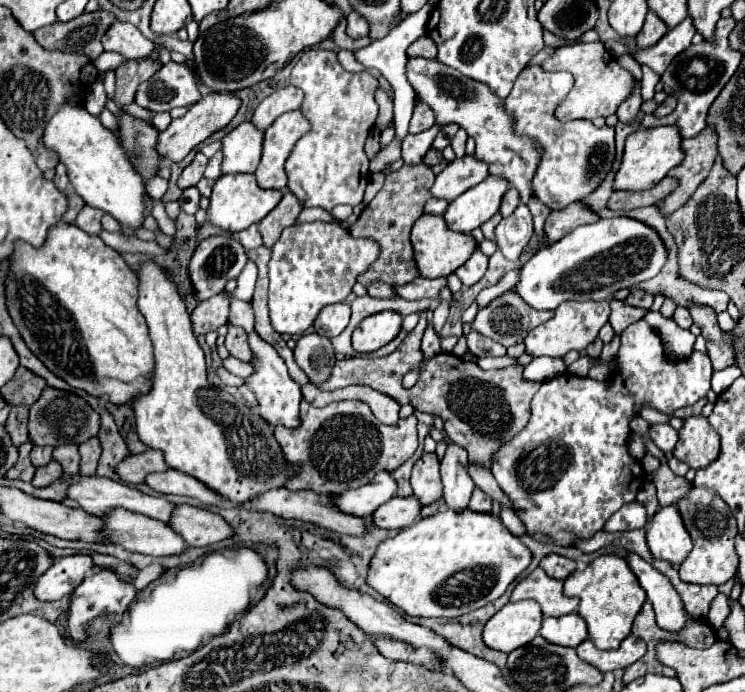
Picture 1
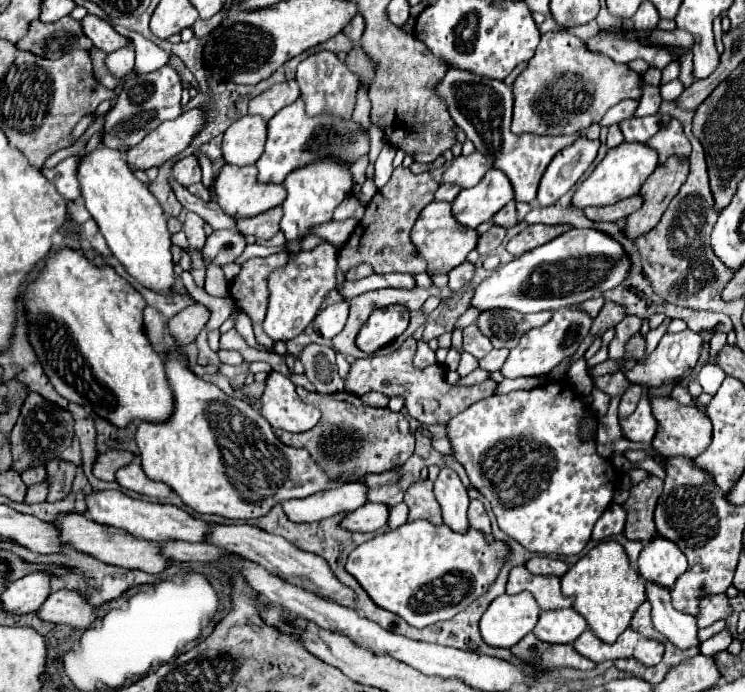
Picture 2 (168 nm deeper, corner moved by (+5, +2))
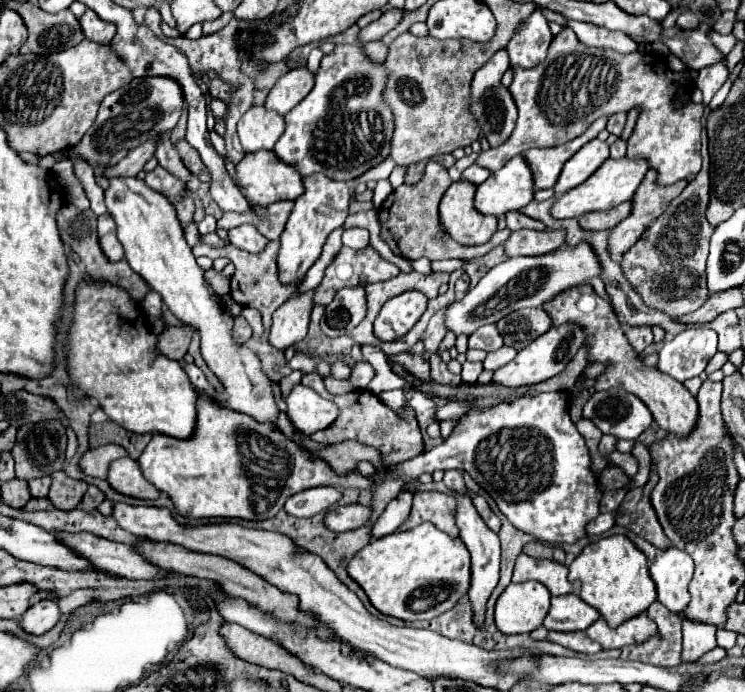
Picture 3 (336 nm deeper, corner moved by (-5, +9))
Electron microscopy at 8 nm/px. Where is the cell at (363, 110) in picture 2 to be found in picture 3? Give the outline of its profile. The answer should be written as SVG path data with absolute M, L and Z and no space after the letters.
M368 42L368 44L364 44L364 52L366 52L366 56L368 56L374 64L382 64L382 62L386 60L388 48L386 48L382 42Z

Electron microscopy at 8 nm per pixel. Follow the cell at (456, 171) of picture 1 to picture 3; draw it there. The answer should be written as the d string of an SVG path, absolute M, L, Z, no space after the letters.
M562 28L562 32L552 40L548 56L544 62L540 62L534 68L514 68L514 80L510 84L510 92L514 96L514 102L518 106L518 124L512 132L512 136L498 148L488 148L480 152L476 158L476 164L496 172L500 170L510 158L516 154L528 150L528 148L548 148L548 146L560 146L576 136L580 136L588 124L592 124L598 116L604 114L616 114L616 112L628 112L634 106L640 106L641 112L635 124L634 130L627 141L626 156L638 158L644 156L650 160L650 168L658 170L658 184L674 184L678 180L692 180L700 172L700 118L704 112L702 104L688 102L682 108L676 108L678 100L690 92L690 86L686 82L686 74L672 72L664 60L656 54L618 54L614 50L602 50L602 48L588 48L584 46L570 28Z

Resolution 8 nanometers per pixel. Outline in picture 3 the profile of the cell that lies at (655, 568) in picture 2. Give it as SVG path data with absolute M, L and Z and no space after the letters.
M666 548L662 550L652 566L650 566L650 576L656 584L658 600L670 610L670 612L684 612L684 608L690 602L688 596L688 584L694 574L694 564L692 558L678 550L678 548Z

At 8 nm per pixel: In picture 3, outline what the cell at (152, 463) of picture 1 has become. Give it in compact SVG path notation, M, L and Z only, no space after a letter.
M106 444L106 446L100 446L100 448L92 448L88 450L82 460L80 460L80 468L90 474L90 476L96 476L96 478L106 478L106 470L110 468L110 464L118 458L124 458L128 456L126 448L124 446L118 446L118 444Z

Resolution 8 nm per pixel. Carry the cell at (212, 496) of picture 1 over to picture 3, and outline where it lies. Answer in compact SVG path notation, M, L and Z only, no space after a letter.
M130 456L116 460L114 464L110 464L110 472L108 478L112 488L116 488L118 492L126 494L126 496L134 496L134 498L144 498L144 500L156 500L162 492L158 492L158 488L154 488L154 484L148 484L142 478L142 470L138 468L138 462L132 460Z

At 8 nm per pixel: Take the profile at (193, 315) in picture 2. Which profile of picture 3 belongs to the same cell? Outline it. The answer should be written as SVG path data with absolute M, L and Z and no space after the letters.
M190 324L170 326L166 332L160 334L160 338L158 338L158 350L162 354L166 354L168 358L182 360L184 354L188 352L192 334L194 334L194 328L190 328Z

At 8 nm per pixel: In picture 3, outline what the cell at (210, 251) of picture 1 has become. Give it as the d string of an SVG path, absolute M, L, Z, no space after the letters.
M242 224L228 230L228 242L246 252L260 252L268 244L268 240L252 224Z

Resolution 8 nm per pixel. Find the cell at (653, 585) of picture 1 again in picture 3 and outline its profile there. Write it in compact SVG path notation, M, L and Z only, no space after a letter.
M680 614L680 618L682 618L682 634L684 634L682 660L694 662L716 646L716 628L712 624L690 620L684 614Z

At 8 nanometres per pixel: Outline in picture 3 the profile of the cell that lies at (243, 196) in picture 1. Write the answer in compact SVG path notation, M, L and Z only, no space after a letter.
M258 150L254 154L246 154L236 164L236 174L238 174L238 186L244 192L244 198L250 204L258 204L262 208L266 208L274 202L280 202L280 200L296 200L304 192L302 176L296 172L296 168L290 168L288 164L284 164L270 150Z

